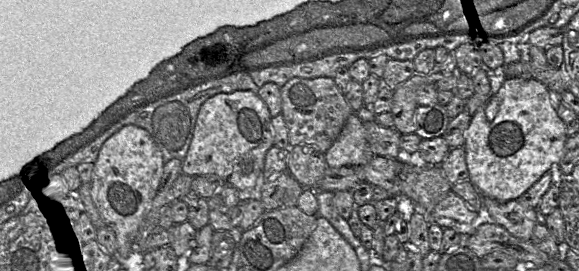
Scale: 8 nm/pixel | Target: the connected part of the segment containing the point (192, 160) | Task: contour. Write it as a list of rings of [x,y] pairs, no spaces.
[[[251,91],[219,93],[207,99],[197,115],[193,137],[182,161],[183,174],[218,176],[241,194],[260,199],[267,151],[274,146],[272,116],[264,101]]]

